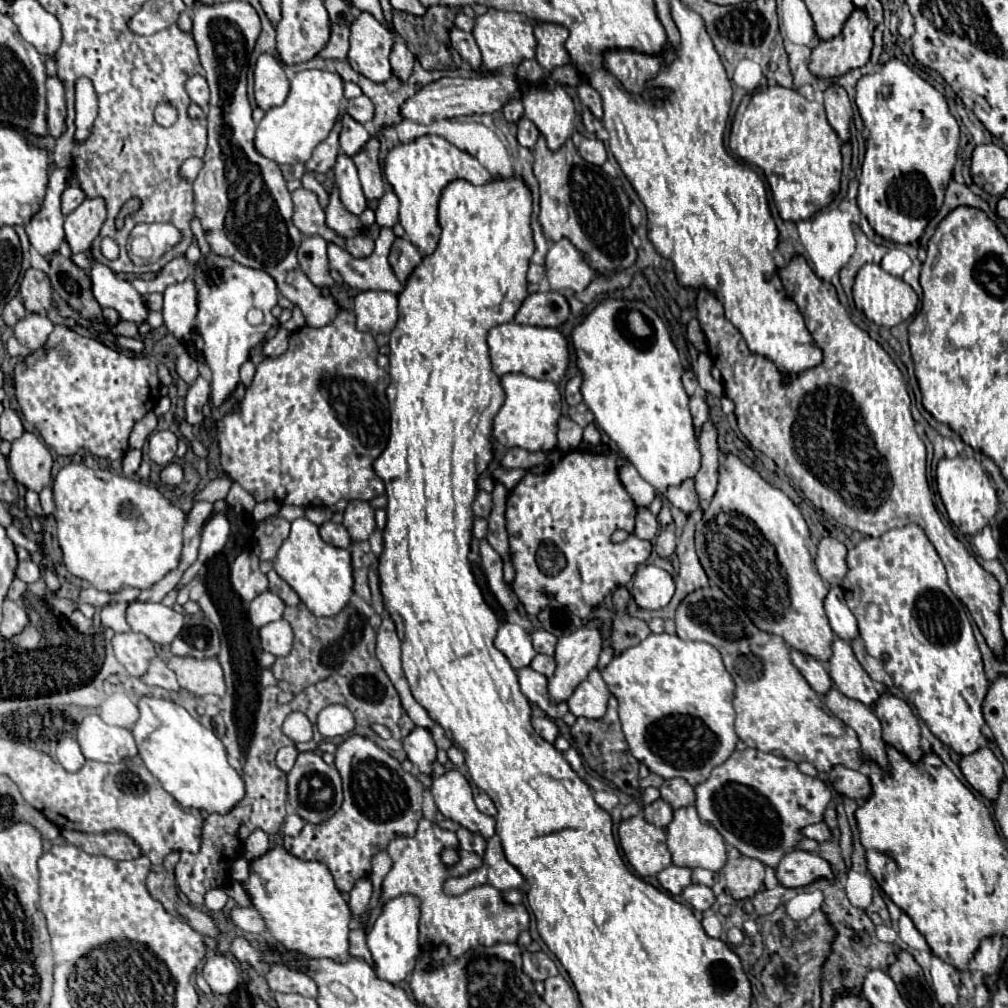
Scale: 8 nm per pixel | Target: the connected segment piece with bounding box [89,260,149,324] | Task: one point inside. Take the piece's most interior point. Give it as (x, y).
(111, 292)

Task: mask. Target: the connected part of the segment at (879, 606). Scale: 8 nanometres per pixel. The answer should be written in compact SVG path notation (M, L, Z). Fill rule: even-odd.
M907 524L903 528L889 530L879 538L865 538L853 550L849 550L847 566L849 572L843 582L845 602L859 622L859 634L867 652L883 662L883 668L891 674L895 686L905 694L905 700L917 708L929 730L945 746L955 750L959 756L977 752L983 742L983 700L989 690L989 680L983 670L981 652L975 642L967 612L959 598L955 598L951 592L945 566L925 532L917 524ZM919 608L935 620L935 630L929 630L927 644L921 644L911 634L911 620Z

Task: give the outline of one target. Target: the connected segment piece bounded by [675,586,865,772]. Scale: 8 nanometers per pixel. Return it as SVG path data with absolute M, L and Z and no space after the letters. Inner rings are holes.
M707 586L689 594L677 608L675 624L679 638L701 640L719 650L735 682L735 732L747 746L793 762L811 762L819 772L831 772L835 764L851 770L865 764L855 730L847 728L819 700L819 694L791 664L791 648L783 638L757 630L747 614L719 588Z

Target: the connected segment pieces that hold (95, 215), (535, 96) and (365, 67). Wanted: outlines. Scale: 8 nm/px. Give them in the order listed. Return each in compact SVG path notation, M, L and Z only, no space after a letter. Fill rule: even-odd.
M101 198L85 200L77 210L65 218L65 236L73 254L87 252L97 238L107 216L105 202Z
M543 86L527 90L521 98L525 116L539 128L551 152L557 152L575 134L575 106L563 86L553 92Z
M361 12L351 24L351 48L347 58L351 68L365 78L383 84L393 76L389 66L391 48L393 34L369 12Z

